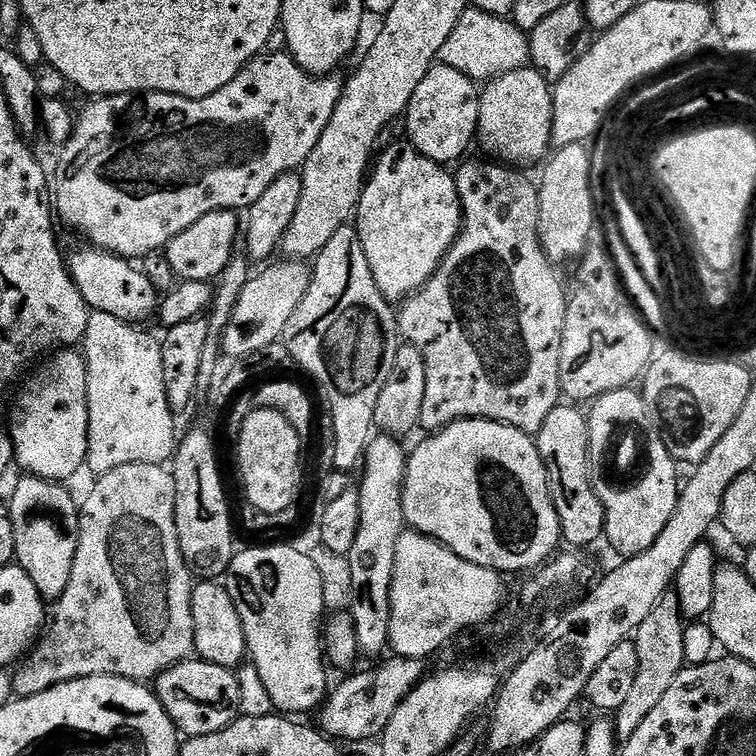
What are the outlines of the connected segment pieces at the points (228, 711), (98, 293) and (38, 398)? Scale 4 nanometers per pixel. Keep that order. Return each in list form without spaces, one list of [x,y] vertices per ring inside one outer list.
[[[189,658],[157,676],[154,691],[166,714],[185,737],[214,734],[230,726],[241,715],[240,678],[233,669],[199,658]]]
[[[83,246],[70,256],[72,280],[78,286],[82,298],[93,312],[114,314],[114,318],[122,318],[127,324],[143,325],[157,315],[158,295],[152,280],[144,272],[135,268],[131,259],[115,256],[113,252],[103,252],[100,248]]]
[[[60,350],[48,359],[16,400],[10,419],[12,451],[15,463],[21,464],[25,473],[68,482],[88,459],[88,367],[76,350]]]

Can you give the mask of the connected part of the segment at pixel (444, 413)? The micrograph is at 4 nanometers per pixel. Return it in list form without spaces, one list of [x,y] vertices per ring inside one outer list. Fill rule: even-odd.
[[[465,159],[459,165],[460,169],[455,169],[454,175],[456,177],[456,189],[458,190],[458,198],[460,199],[460,208],[464,211],[464,223],[460,237],[452,244],[452,248],[444,256],[444,262],[441,264],[439,270],[432,275],[426,283],[420,287],[419,292],[415,292],[413,296],[409,296],[407,300],[403,301],[398,308],[398,319],[400,321],[400,335],[407,343],[412,344],[422,354],[422,358],[426,362],[426,398],[422,402],[422,418],[420,419],[420,428],[425,433],[431,434],[439,432],[441,428],[452,424],[455,420],[493,420],[494,422],[502,422],[514,426],[518,430],[535,434],[542,430],[542,422],[546,422],[546,418],[550,414],[550,410],[554,410],[562,402],[562,393],[560,390],[560,351],[562,350],[562,330],[566,326],[566,310],[568,309],[568,302],[570,299],[569,293],[564,293],[564,284],[560,281],[560,276],[555,272],[554,261],[544,253],[544,247],[540,241],[540,231],[538,230],[538,214],[540,213],[540,189],[535,183],[532,184],[524,177],[523,171],[517,170],[511,166],[505,166],[499,162],[489,162],[484,160],[468,160]]]

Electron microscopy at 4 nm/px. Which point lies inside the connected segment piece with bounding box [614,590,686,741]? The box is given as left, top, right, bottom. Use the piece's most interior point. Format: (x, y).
(660, 640)

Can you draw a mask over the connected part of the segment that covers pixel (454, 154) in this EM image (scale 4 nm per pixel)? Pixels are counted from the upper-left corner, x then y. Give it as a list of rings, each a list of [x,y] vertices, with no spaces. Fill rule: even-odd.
[[[437,62],[426,74],[426,78],[422,78],[418,90],[414,90],[414,98],[410,98],[406,113],[407,139],[436,164],[448,166],[451,160],[459,161],[465,155],[463,152],[477,139],[481,89],[478,84],[476,88],[475,83],[477,81],[462,74],[462,70],[454,70],[454,66]]]

